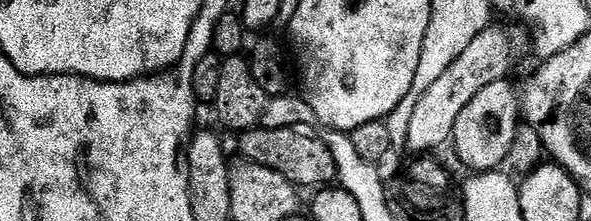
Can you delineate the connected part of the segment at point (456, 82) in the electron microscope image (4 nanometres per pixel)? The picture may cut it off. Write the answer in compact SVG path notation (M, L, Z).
M489 26L482 30L482 34L478 34L478 38L474 38L474 42L470 42L470 46L466 46L462 55L450 65L450 70L446 70L446 74L442 74L442 78L433 82L430 90L418 98L414 115L410 118L407 143L407 147L413 148L416 154L428 154L431 148L440 148L444 143L447 145L451 141L458 114L462 114L462 110L466 110L466 106L470 106L470 102L474 102L474 98L482 94L486 86L509 75L507 72L512 68L512 40L496 27Z

